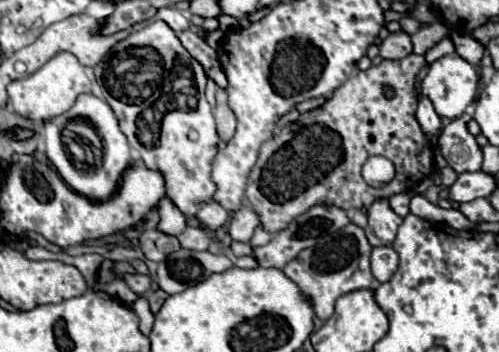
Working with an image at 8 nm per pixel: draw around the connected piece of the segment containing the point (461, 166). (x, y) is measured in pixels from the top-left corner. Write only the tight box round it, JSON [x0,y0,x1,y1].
[434,114,482,174]

